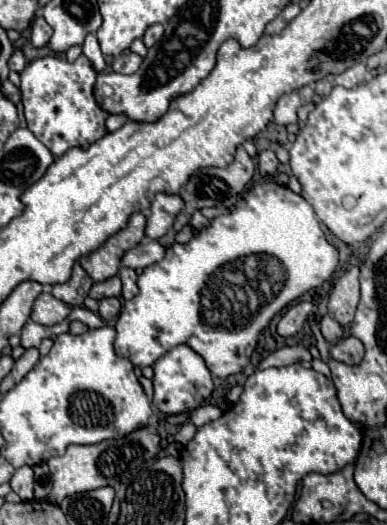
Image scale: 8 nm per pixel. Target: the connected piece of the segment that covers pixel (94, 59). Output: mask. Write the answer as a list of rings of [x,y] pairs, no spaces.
[[[87,35],[85,43],[83,43],[83,55],[91,61],[91,67],[97,73],[101,73],[105,69],[105,59],[103,59],[103,53],[99,49],[99,43],[97,43],[95,35]]]

